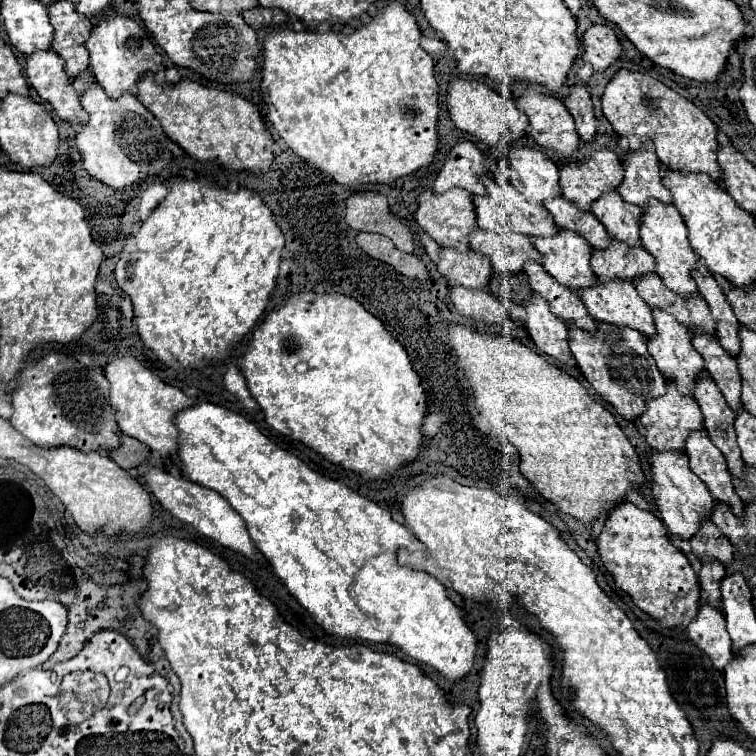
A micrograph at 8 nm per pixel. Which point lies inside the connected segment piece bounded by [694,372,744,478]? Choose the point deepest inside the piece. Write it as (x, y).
(718, 419)

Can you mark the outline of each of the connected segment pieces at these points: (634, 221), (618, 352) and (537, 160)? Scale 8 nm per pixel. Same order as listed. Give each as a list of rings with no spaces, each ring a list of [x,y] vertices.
[[[606,192],[592,206],[594,216],[606,226],[608,234],[626,244],[642,244],[640,242],[640,220],[644,210],[624,202],[618,192]]]
[[[598,324],[594,334],[568,326],[570,330],[570,350],[582,376],[598,392],[598,396],[608,402],[620,416],[634,422],[646,410],[646,400],[662,396],[664,378],[656,368],[654,358],[646,350],[646,338],[632,328],[616,328],[612,324]]]
[[[514,146],[506,160],[508,168],[500,168],[510,178],[512,186],[526,196],[530,204],[544,204],[562,194],[558,184],[558,166],[540,150]]]

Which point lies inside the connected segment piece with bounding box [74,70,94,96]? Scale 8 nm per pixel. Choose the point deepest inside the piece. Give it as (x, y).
(83, 81)

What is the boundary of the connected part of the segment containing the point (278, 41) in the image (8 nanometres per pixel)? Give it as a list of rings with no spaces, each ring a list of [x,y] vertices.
[[[390,4],[386,6],[376,18],[372,18],[368,24],[356,28],[350,36],[344,32],[294,32],[294,30],[272,30],[264,38],[264,68],[262,68],[262,94],[264,102],[268,106],[268,120],[274,124],[282,140],[306,162],[314,164],[322,172],[326,172],[336,184],[352,188],[358,184],[388,184],[392,180],[398,180],[402,176],[414,174],[420,168],[432,164],[434,154],[438,150],[438,134],[436,134],[436,122],[438,122],[438,82],[434,78],[434,60],[430,54],[420,46],[420,30],[414,20],[414,16],[402,6],[402,4]]]

